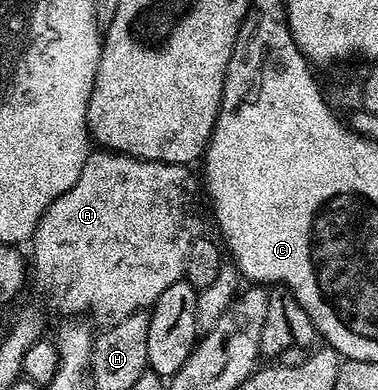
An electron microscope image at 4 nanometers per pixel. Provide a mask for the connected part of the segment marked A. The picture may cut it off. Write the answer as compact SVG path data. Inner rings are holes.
M107 150L93 151L82 166L82 174L78 174L78 182L74 182L74 186L70 186L70 190L66 190L66 194L54 198L54 202L50 202L50 206L42 214L30 241L30 247L32 247L30 260L34 265L34 280L36 276L36 284L40 287L40 296L44 299L45 306L50 311L64 316L60 318L80 318L83 317L80 316L83 312L89 312L93 320L91 323L93 325L95 325L94 323L100 324L99 326L117 324L122 322L122 318L130 318L130 314L151 309L158 294L162 294L162 290L166 290L166 286L178 282L183 277L186 254L190 250L192 241L198 236L198 232L196 232L196 188L198 192L198 184L197 181L196 184L192 181L192 176L188 172L191 171L183 164L137 160L134 156L122 156L119 152Z

